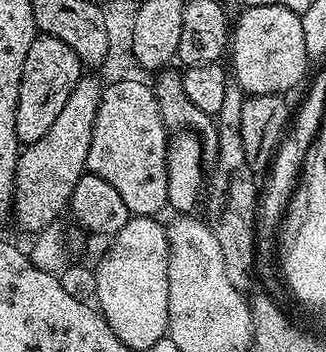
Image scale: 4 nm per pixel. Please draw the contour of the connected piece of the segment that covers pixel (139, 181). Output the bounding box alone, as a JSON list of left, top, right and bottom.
[86,81,169,217]

